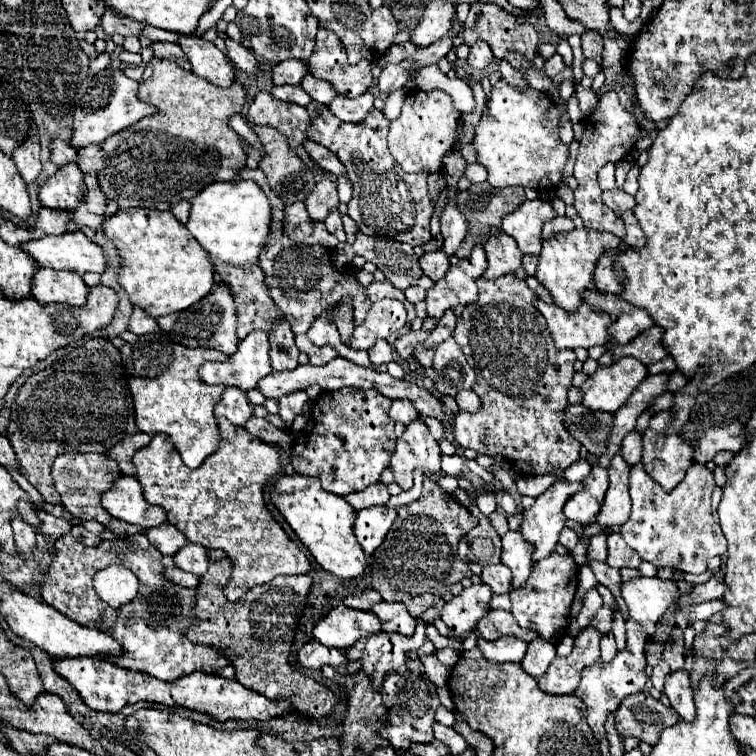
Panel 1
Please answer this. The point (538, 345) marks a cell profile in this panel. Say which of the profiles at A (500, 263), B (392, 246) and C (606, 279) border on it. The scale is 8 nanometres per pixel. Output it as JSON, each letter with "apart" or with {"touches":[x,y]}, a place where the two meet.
{"A":{"touches":[497,277]},"B":"apart","C":"apart"}

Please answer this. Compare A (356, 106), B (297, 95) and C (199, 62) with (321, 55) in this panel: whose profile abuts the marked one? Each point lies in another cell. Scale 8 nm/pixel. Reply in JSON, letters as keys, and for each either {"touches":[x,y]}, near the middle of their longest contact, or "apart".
{"A":{"touches":[354,97]},"B":"apart","C":"apart"}

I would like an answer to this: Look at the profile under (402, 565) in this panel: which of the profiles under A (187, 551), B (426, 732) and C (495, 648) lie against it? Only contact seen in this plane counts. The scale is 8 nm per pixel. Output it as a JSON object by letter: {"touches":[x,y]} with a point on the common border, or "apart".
{"A":"apart","B":"apart","C":"apart"}

